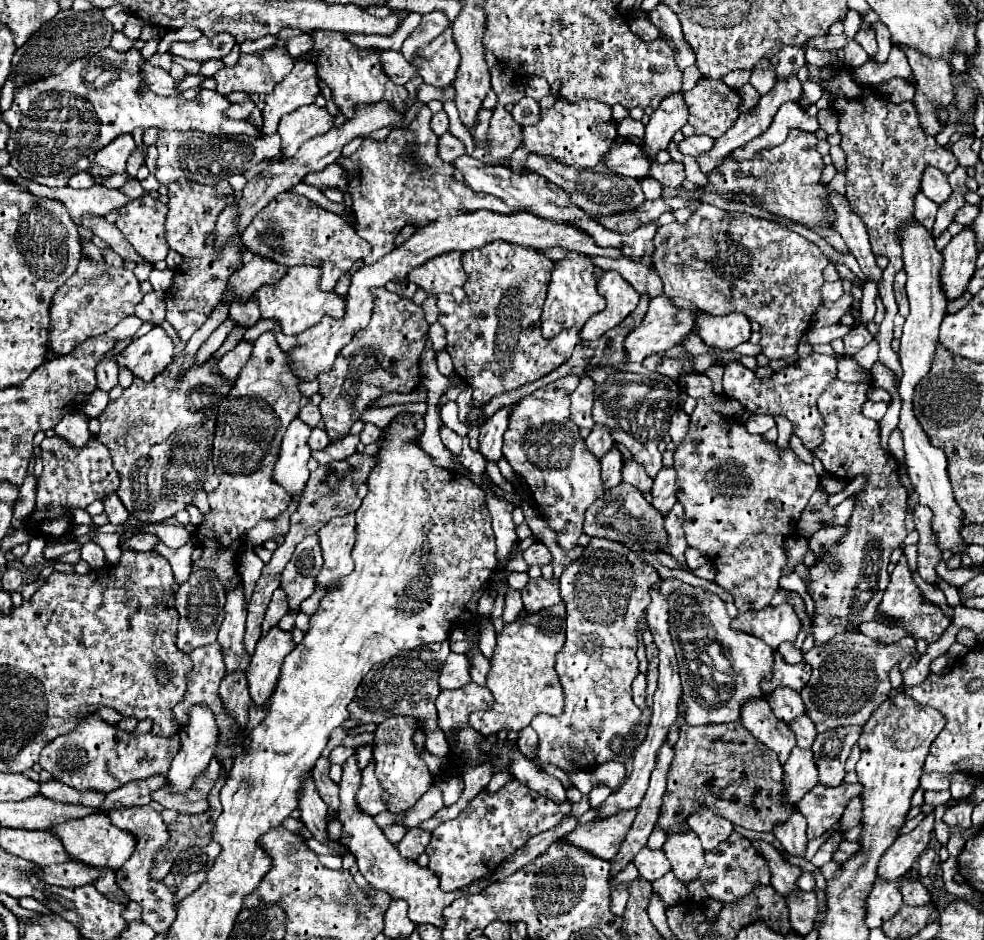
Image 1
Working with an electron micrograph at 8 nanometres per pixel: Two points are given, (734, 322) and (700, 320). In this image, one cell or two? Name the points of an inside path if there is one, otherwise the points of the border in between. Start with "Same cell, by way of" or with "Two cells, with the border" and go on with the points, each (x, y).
Same cell, by way of (729, 330)

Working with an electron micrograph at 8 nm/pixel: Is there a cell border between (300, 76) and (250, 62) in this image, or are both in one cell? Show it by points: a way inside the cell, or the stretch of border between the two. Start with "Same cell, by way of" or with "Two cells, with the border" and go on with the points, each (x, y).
Two cells, with the border (263, 96), (272, 93), (275, 85), (278, 85), (291, 73), (296, 60)

